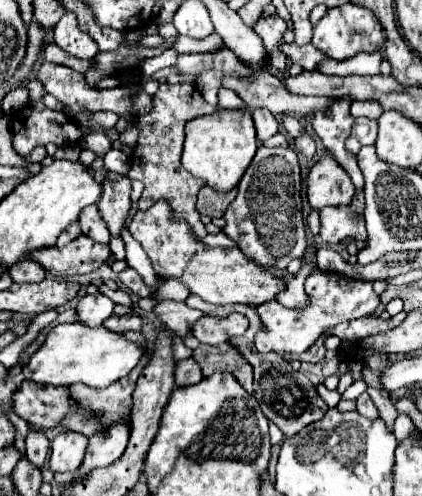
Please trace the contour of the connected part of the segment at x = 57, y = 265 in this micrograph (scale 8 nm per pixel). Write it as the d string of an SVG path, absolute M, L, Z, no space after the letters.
M82 234L64 248L50 246L48 250L36 250L36 254L28 254L28 260L38 262L56 278L72 278L98 270L108 256L110 248L106 244L92 242L92 238Z

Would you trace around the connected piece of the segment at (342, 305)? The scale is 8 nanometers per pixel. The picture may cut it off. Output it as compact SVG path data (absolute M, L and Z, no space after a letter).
M314 270L306 278L304 288L310 298L310 304L306 308L286 308L278 302L266 302L256 308L260 322L262 322L262 330L258 330L258 334L254 338L258 352L276 352L280 356L302 354L328 328L332 328L340 322L368 316L380 304L380 298L378 298L378 294L374 294L370 282L354 282L352 278L340 278L340 274L328 274L322 270Z

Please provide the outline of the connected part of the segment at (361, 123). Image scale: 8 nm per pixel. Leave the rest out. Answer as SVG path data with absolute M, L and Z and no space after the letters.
M356 118L352 126L352 136L356 136L360 144L374 144L376 142L376 122L370 118Z

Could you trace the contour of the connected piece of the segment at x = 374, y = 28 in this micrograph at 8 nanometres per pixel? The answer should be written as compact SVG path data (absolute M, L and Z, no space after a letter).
M346 2L344 6L330 8L320 22L314 26L314 38L312 44L322 50L328 58L334 60L348 60L360 52L374 52L384 46L384 28L380 26L380 20L376 14L372 14L366 6L360 4L350 4Z

